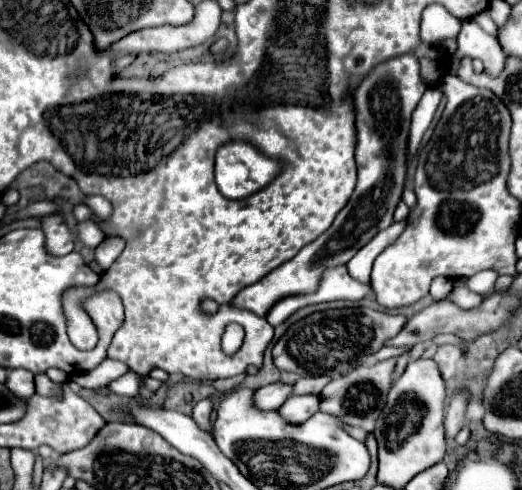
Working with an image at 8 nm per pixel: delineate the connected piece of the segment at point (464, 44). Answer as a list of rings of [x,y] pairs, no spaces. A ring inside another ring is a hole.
[[[462,20],[462,30],[458,34],[458,52],[454,56],[474,56],[484,62],[486,72],[500,74],[506,54],[502,52],[498,40],[486,34],[474,20]]]

